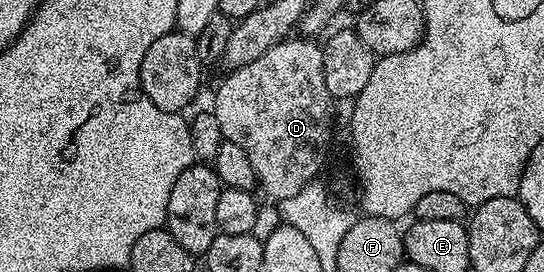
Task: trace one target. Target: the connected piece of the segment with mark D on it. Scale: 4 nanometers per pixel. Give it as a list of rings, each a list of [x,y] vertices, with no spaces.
[[[313,39],[293,40],[283,40],[271,47],[271,51],[259,55],[255,63],[232,70],[229,78],[218,87],[211,105],[225,140],[247,151],[247,159],[251,159],[251,167],[255,167],[260,192],[265,192],[266,198],[277,203],[291,199],[291,195],[303,191],[307,183],[318,180],[320,173],[317,172],[325,165],[325,152],[333,137],[335,98],[327,91],[327,79],[323,79],[324,48],[318,42],[316,45]]]

